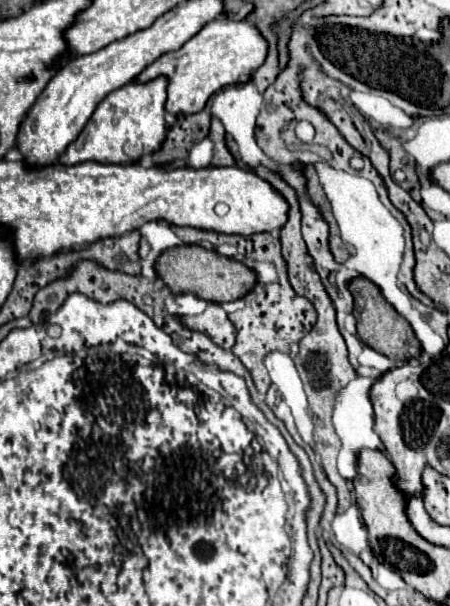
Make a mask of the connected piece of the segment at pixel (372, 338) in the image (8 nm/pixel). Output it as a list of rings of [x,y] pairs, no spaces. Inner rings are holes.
[[[364,277],[354,279],[352,287],[354,287],[356,295],[360,295],[364,299],[364,309],[360,311],[360,321],[358,321],[360,339],[364,339],[364,343],[368,343],[372,349],[386,355],[388,359],[410,361],[414,357],[420,357],[422,347],[420,347],[420,341],[416,339],[412,327],[410,327],[410,323],[402,315],[398,315],[398,311],[388,301],[384,301],[380,289],[372,281],[366,281]]]

